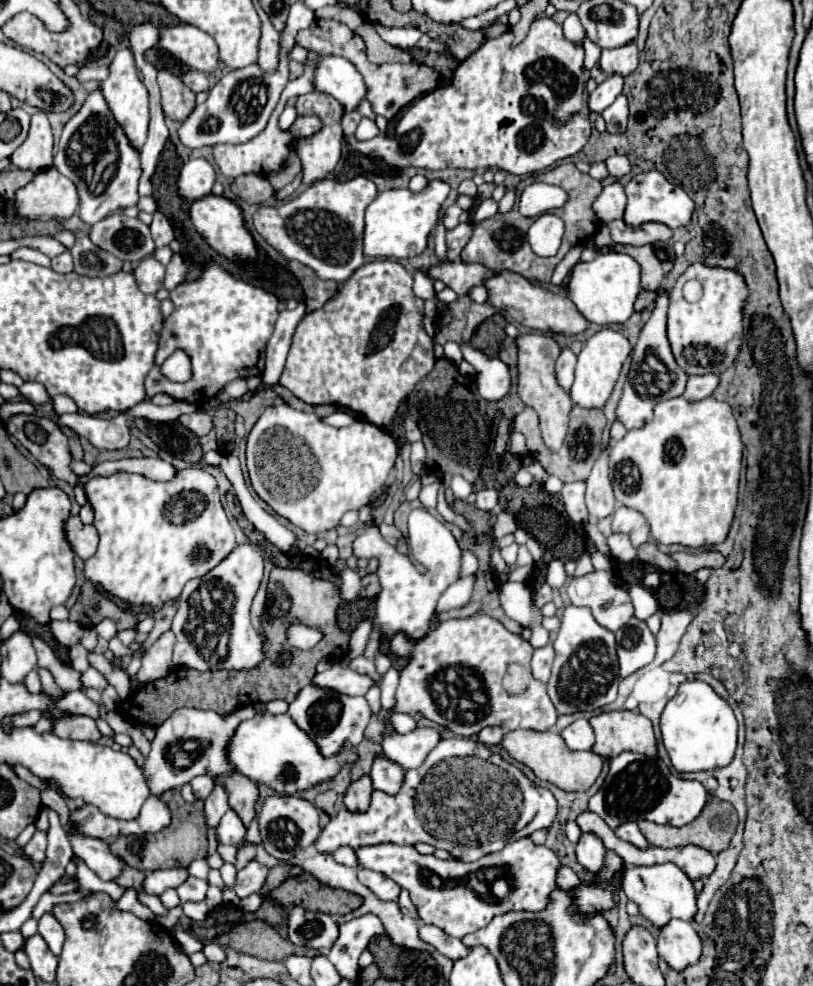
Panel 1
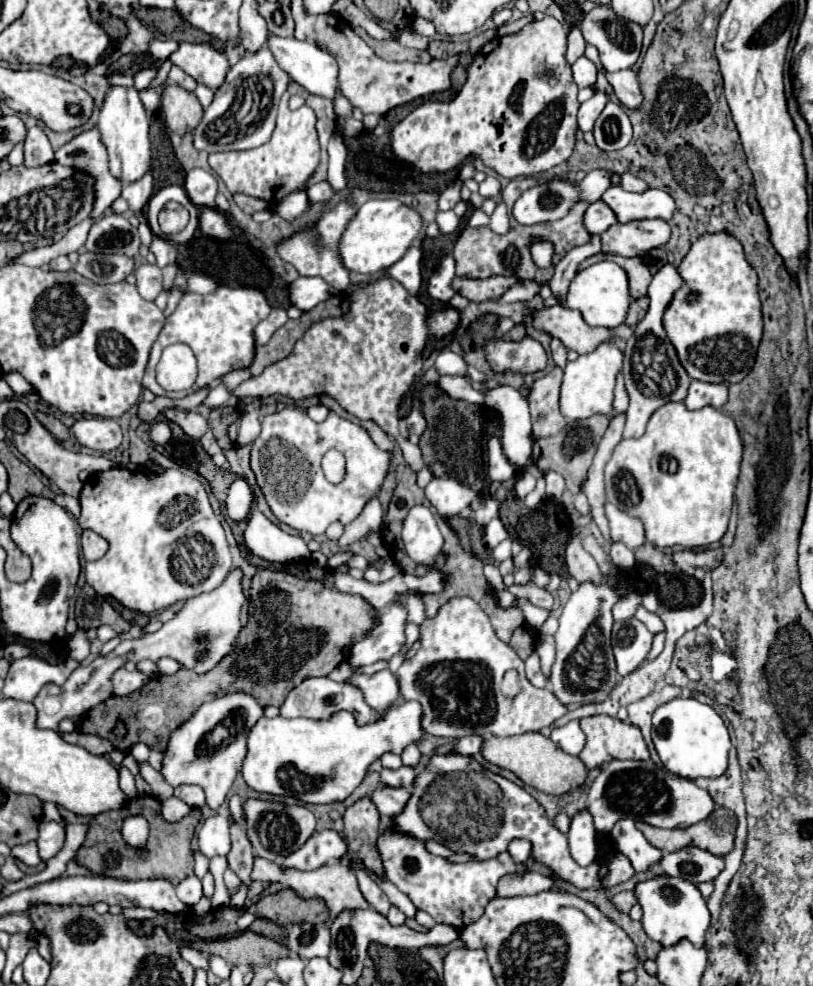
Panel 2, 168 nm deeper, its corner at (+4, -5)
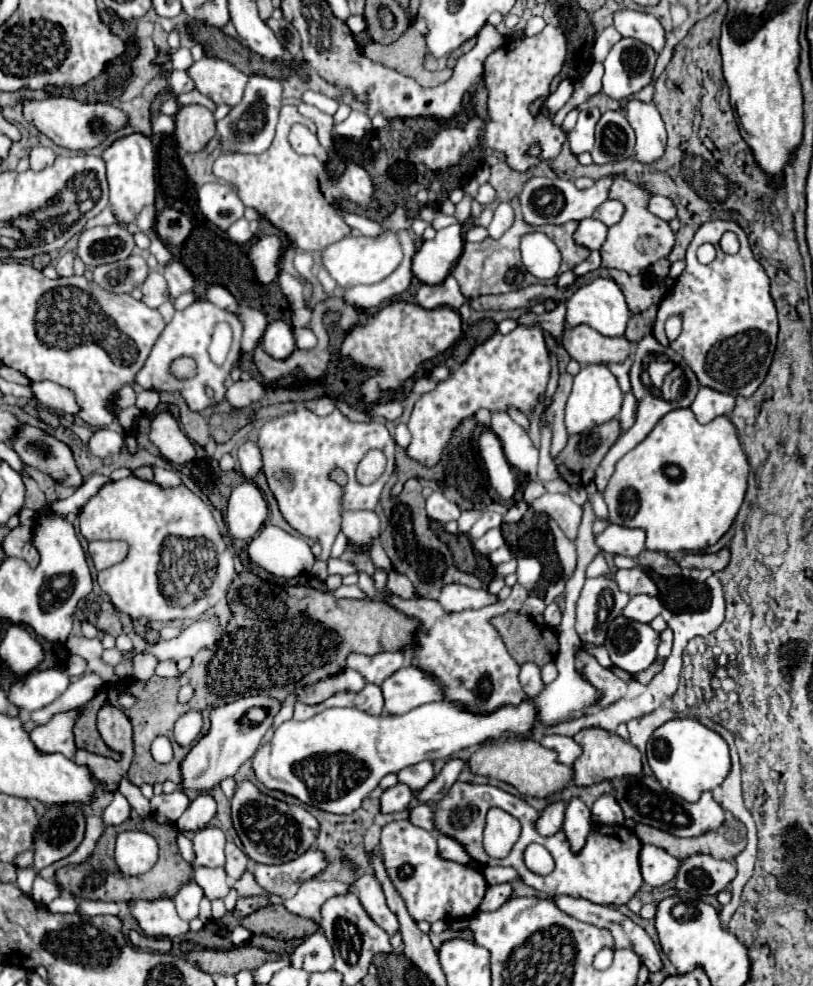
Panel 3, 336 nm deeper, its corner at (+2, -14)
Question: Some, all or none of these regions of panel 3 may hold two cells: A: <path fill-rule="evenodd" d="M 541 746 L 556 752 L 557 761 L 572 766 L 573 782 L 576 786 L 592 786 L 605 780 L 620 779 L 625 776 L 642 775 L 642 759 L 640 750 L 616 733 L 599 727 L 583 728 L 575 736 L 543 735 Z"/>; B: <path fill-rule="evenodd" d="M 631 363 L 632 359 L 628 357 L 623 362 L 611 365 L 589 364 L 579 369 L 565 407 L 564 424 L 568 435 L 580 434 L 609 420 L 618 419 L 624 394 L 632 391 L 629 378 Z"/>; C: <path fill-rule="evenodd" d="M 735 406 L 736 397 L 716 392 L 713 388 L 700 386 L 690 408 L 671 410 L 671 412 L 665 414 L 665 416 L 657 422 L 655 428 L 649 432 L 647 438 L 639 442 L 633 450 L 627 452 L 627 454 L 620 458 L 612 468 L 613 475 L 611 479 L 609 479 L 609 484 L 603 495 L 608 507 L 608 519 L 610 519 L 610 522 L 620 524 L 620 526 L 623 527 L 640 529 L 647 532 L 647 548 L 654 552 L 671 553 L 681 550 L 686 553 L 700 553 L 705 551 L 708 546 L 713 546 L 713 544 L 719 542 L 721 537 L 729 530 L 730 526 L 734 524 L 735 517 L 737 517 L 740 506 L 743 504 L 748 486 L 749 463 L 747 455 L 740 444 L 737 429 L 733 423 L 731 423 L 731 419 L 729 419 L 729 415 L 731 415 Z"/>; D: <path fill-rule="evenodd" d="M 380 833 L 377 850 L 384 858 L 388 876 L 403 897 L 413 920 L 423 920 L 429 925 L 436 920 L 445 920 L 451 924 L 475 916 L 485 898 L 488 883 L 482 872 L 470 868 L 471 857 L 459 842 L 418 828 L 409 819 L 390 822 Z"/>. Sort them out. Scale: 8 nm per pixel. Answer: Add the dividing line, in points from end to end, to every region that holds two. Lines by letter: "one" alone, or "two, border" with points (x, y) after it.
A: two, border (571, 737), (582, 749), (572, 765)
B: two, border (609, 365), (611, 373), (624, 393)
C: two, border (690, 408), (694, 417), (700, 423), (706, 423), (719, 415), (728, 415)
D: two, border (439, 834), (436, 837), (437, 854), (443, 859), (467, 865)

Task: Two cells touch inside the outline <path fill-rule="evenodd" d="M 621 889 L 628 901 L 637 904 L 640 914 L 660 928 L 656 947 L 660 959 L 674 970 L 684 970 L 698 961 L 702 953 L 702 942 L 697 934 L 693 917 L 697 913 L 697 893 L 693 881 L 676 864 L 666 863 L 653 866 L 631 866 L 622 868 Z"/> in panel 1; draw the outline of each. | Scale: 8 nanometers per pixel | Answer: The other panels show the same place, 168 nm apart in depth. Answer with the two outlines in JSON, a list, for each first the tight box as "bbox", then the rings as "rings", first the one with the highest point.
[{"bbox":[621,863,697,928],"rings":[[[666,863],[653,866],[631,866],[622,868],[621,889],[628,901],[637,904],[640,914],[645,919],[662,928],[672,919],[692,921],[697,913],[697,893],[693,888],[693,881],[676,864]]]},{"bbox":[656,919,702,970],"rings":[[[672,919],[662,926],[656,937],[660,959],[674,970],[684,970],[698,961],[702,953],[702,942],[697,934],[697,924],[692,921]]]}]

